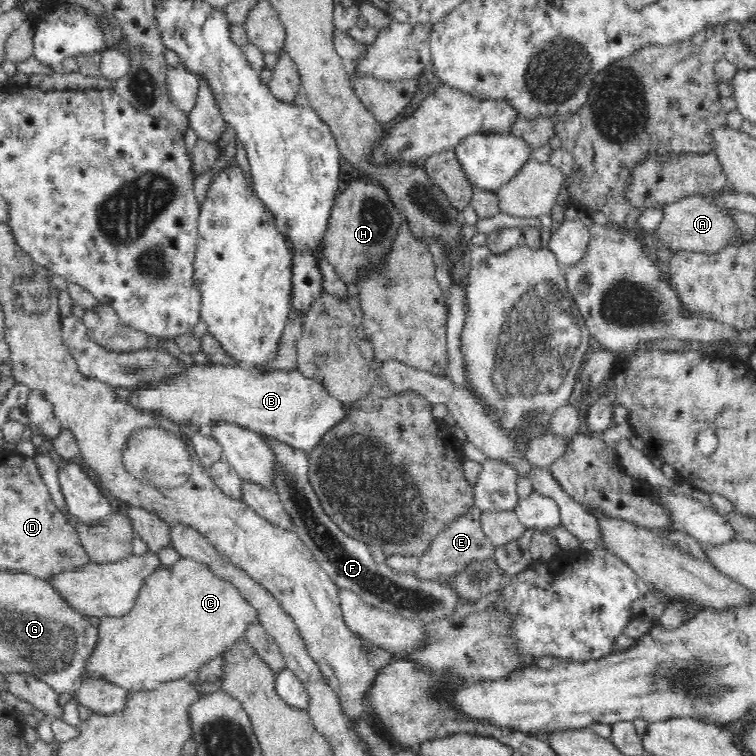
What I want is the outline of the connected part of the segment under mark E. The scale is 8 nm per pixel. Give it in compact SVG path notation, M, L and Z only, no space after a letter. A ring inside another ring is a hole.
M475 505L452 515L438 530L428 550L419 554L421 560L414 574L420 576L420 579L448 578L460 570L474 569L482 560L492 560L496 546L487 538L481 518L482 510Z

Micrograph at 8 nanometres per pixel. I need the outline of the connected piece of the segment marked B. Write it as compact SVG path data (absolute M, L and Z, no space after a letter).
M192 365L191 369L187 370L186 376L178 377L169 383L152 385L151 388L138 390L131 393L126 401L144 412L162 410L168 419L177 424L195 422L198 426L206 426L214 420L215 422L223 420L253 432L262 430L263 434L275 436L284 444L308 451L316 448L328 431L342 423L348 412L346 402L342 402L332 395L323 383L306 378L298 369L262 373L262 371L246 365Z

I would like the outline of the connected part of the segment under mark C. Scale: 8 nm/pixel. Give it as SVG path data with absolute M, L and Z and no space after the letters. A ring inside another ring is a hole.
M179 556L177 562L173 563L170 567L166 567L161 562L156 572L146 578L133 607L126 614L118 615L118 617L103 617L99 619L100 642L96 643L96 650L93 650L92 656L87 660L85 666L88 671L91 671L91 674L98 674L110 682L115 682L127 691L154 689L162 682L194 675L195 672L201 669L201 666L204 666L204 664L211 661L214 657L220 656L226 647L230 647L233 643L241 641L246 630L248 630L248 626L259 622L258 610L252 607L252 604L248 603L247 596L244 596L244 592L240 591L236 587L236 584L232 583L231 580L224 579L224 576L216 575L216 572L212 571L212 568L208 567L208 564Z

